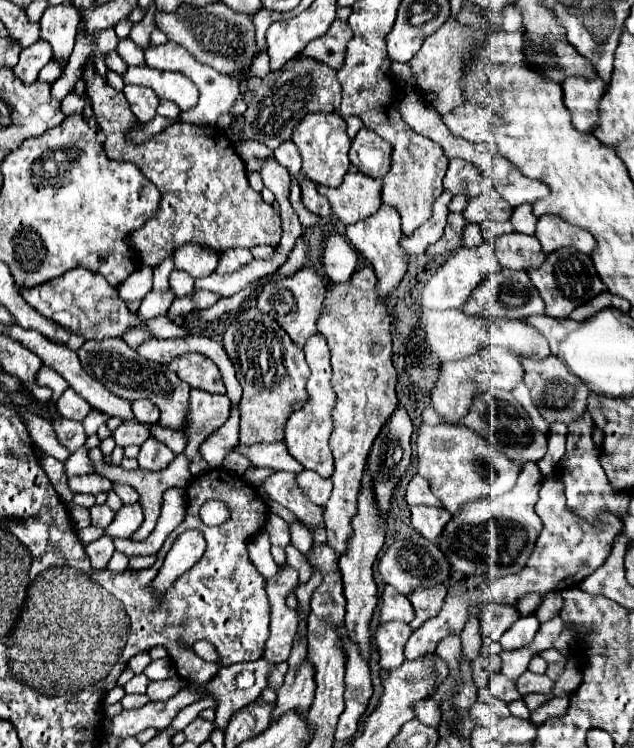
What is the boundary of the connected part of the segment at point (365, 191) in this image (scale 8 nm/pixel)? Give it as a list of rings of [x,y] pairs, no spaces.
[[[349,170],[341,182],[341,186],[319,186],[319,194],[327,196],[333,214],[343,224],[355,224],[369,214],[375,214],[381,206],[381,188],[383,182],[377,178],[367,178],[357,170]]]

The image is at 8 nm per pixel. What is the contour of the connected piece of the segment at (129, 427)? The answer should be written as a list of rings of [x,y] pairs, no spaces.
[[[123,422],[115,432],[113,440],[117,446],[131,446],[131,444],[143,444],[149,438],[149,426],[141,422]]]

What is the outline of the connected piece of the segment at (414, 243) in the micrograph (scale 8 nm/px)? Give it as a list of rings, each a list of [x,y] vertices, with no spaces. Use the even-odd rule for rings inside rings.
[[[443,192],[433,202],[433,214],[431,214],[431,218],[423,226],[419,226],[411,236],[403,236],[401,238],[399,244],[401,244],[401,248],[407,254],[415,254],[415,256],[423,254],[429,244],[433,244],[433,242],[437,242],[441,238],[443,228],[447,224],[447,214],[449,214],[447,206],[449,206],[449,202],[451,202],[451,194]]]

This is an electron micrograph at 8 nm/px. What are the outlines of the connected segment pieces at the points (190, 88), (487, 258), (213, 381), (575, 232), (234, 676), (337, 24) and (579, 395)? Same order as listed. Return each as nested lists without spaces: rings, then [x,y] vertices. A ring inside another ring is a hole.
[[[149,66],[129,68],[127,74],[123,74],[123,80],[127,84],[141,84],[141,86],[153,88],[159,98],[175,102],[181,110],[193,108],[199,98],[197,86],[185,74],[179,74],[173,70],[163,72]]]
[[[483,242],[475,248],[459,248],[453,252],[431,276],[429,282],[425,282],[421,290],[421,306],[433,308],[433,310],[447,310],[447,308],[463,308],[465,298],[471,294],[471,290],[479,284],[479,280],[489,274],[491,270],[499,270],[499,260],[495,256],[493,244]]]
[[[183,354],[172,360],[168,368],[177,372],[179,378],[187,382],[191,388],[201,388],[211,394],[225,394],[225,386],[223,386],[219,368],[203,354]]]
[[[541,216],[537,222],[535,236],[541,242],[545,254],[551,254],[565,246],[573,246],[579,252],[591,256],[597,246],[597,240],[593,234],[589,234],[589,230],[571,226],[559,216]]]
[[[263,660],[255,662],[241,662],[233,666],[225,666],[209,684],[207,694],[215,696],[217,700],[215,728],[225,729],[229,718],[245,708],[247,704],[255,702],[259,694],[267,686],[267,674],[273,666]]]
[[[335,20],[331,24],[331,28],[309,42],[309,46],[303,50],[303,54],[319,60],[319,62],[325,62],[327,66],[331,68],[341,68],[343,64],[343,58],[345,58],[345,48],[347,48],[347,42],[351,40],[351,28],[347,22],[343,20]]]
[[[553,354],[545,356],[545,358],[537,358],[537,356],[529,356],[525,358],[523,362],[523,370],[525,370],[525,384],[527,388],[531,390],[531,398],[535,402],[535,406],[539,408],[541,416],[547,420],[547,422],[565,422],[565,424],[571,424],[579,418],[585,416],[587,412],[587,386],[585,382],[581,382],[581,378],[575,378],[575,374],[571,374],[565,366],[563,360],[555,358]],[[571,390],[571,394],[567,394]]]

